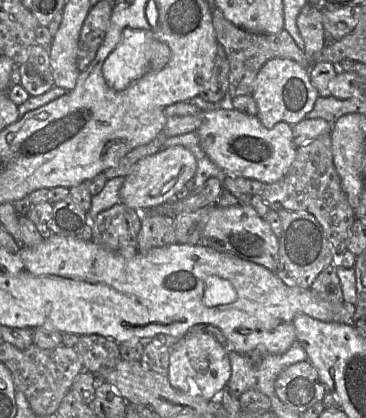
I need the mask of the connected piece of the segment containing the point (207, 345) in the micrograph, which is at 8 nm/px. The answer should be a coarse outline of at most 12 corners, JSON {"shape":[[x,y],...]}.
{"shape":[[207,333],[172,346],[176,390],[212,400],[231,376],[228,351]]}

